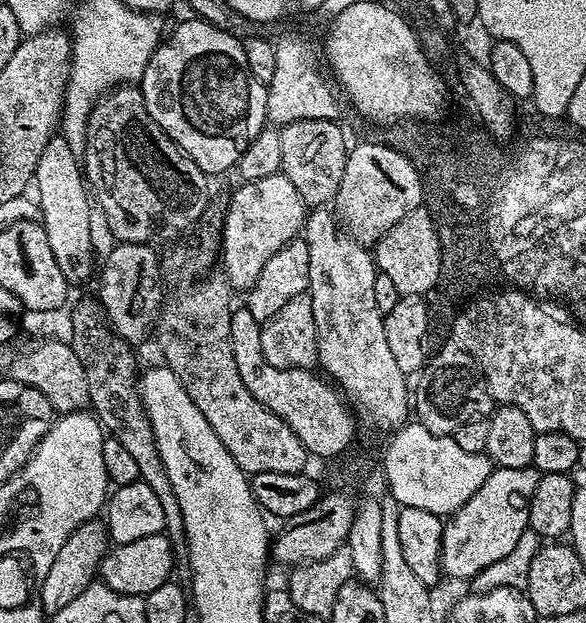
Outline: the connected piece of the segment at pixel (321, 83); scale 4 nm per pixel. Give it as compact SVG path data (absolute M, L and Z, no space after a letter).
M302 37L277 38L275 47L276 71L266 85L266 119L271 126L281 127L304 119L335 120L339 115L338 101L328 82L318 70L314 49Z

